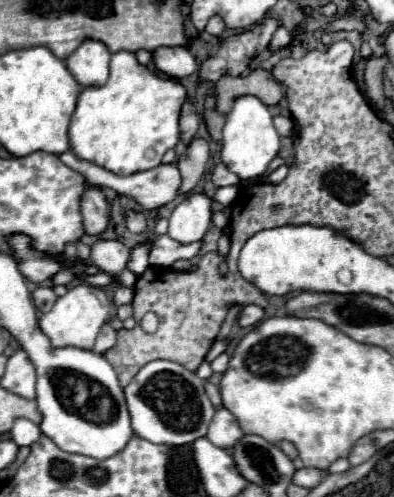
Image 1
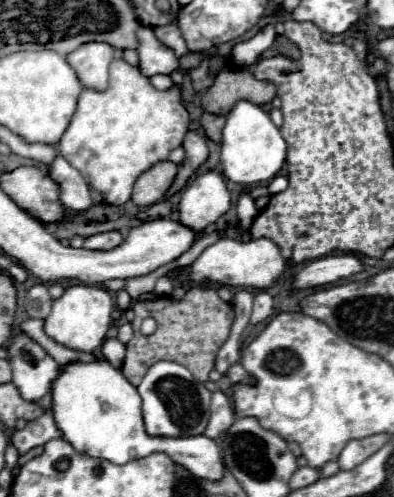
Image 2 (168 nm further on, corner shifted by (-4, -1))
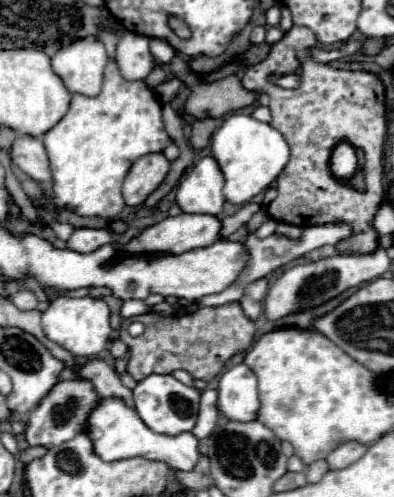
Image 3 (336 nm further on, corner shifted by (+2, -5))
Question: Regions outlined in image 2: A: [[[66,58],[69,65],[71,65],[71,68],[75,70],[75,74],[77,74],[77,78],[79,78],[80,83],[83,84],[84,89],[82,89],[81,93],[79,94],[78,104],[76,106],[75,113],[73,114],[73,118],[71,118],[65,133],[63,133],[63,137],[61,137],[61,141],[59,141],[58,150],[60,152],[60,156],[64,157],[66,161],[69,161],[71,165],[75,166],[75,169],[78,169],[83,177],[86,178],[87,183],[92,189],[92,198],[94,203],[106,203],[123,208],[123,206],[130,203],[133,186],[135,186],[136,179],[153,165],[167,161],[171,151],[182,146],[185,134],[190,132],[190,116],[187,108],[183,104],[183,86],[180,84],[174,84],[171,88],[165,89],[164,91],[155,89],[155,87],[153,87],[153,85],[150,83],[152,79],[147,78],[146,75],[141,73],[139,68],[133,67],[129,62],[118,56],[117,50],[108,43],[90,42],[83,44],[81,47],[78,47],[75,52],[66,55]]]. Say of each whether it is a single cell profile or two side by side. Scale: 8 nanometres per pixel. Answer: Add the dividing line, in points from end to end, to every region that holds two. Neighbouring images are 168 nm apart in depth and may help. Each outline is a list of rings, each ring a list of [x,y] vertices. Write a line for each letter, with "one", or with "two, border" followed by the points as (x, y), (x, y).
A: two, border (117, 55), (110, 62), (106, 87), (102, 90), (84, 88)

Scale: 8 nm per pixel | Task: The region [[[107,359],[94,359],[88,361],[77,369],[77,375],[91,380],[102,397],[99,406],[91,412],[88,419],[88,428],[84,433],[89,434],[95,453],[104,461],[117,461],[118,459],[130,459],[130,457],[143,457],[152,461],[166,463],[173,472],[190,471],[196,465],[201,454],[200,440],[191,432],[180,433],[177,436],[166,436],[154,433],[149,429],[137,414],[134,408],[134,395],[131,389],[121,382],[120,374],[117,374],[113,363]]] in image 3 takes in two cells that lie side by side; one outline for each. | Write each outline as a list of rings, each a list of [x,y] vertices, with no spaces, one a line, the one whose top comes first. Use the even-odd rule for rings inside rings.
[[[94,359],[88,361],[82,367],[77,369],[77,375],[91,380],[102,398],[117,398],[123,401],[125,405],[134,408],[134,395],[131,389],[125,387],[121,382],[120,374],[117,374],[113,363],[107,359]]]
[[[102,398],[99,406],[91,412],[88,428],[84,433],[89,434],[95,453],[104,461],[143,457],[152,461],[166,463],[173,472],[190,471],[196,465],[201,454],[200,440],[191,432],[180,433],[177,436],[166,436],[154,433],[137,414],[135,408],[129,407],[117,398]]]

